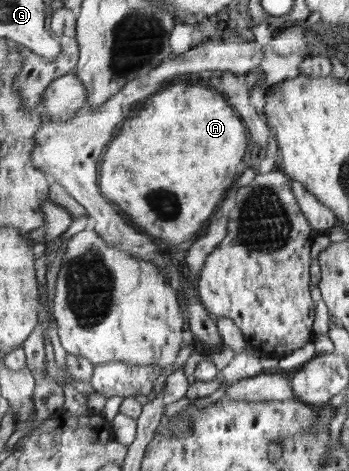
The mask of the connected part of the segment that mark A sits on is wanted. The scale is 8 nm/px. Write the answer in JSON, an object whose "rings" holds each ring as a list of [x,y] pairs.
{"rings":[[[177,84],[161,89],[159,94],[150,96],[141,106],[137,116],[124,120],[101,158],[100,190],[103,196],[129,214],[135,224],[143,226],[147,234],[169,240],[170,244],[195,240],[239,176],[237,168],[249,146],[248,126],[234,107],[229,106],[223,92],[201,86]]]}

